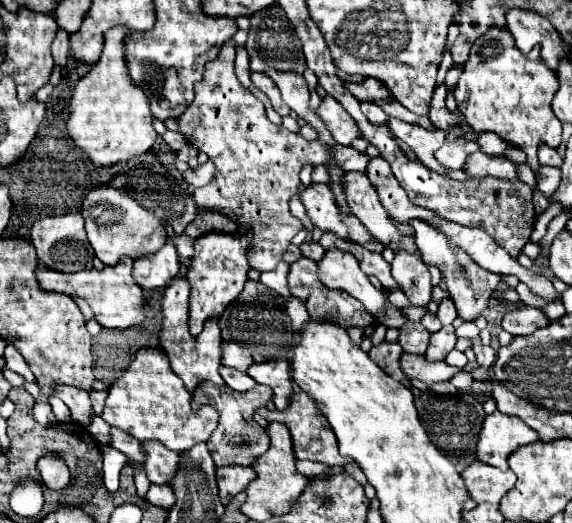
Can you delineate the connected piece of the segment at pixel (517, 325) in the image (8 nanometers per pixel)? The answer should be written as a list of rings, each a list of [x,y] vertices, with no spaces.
[[[522,305],[510,313],[504,315],[502,319],[502,329],[508,331],[510,335],[518,337],[518,335],[530,335],[540,327],[546,327],[548,319],[546,315],[530,305]]]

